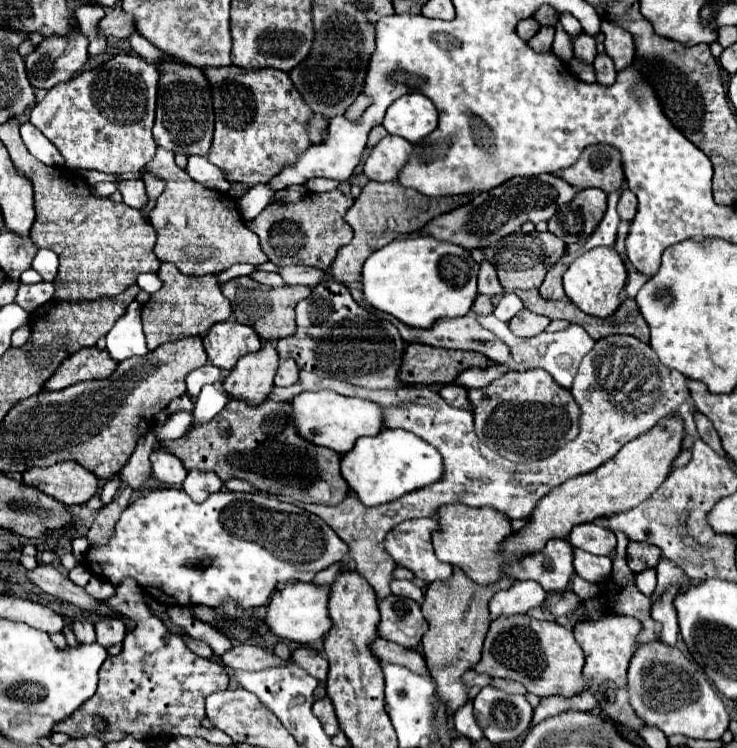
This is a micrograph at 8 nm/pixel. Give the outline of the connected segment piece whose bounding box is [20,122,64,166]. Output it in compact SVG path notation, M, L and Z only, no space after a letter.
M30 122L22 124L20 128L22 132L22 140L26 144L26 148L42 162L46 162L46 166L64 166L64 158L60 156L60 152L56 150L56 146L42 136L40 130L36 130Z

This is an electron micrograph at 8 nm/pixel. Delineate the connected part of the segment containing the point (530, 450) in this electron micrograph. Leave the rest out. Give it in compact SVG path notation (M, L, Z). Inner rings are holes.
M544 370L506 372L484 388L468 390L474 406L476 436L500 456L512 462L528 462L554 454L578 436L580 408L570 390L558 386Z

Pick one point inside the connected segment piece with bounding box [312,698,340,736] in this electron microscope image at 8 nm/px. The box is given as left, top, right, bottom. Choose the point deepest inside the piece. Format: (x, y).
(322, 709)

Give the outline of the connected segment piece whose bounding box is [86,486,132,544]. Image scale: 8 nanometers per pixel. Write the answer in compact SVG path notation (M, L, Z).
M126 486L126 488L122 488L122 490L118 492L118 496L116 496L110 504L106 504L106 506L98 512L98 516L96 516L94 524L92 524L92 528L90 528L88 534L86 534L90 544L94 544L94 542L98 542L98 540L104 540L104 538L106 538L106 532L112 532L114 524L116 524L118 518L120 518L120 512L128 506L130 496L132 496L132 488Z

